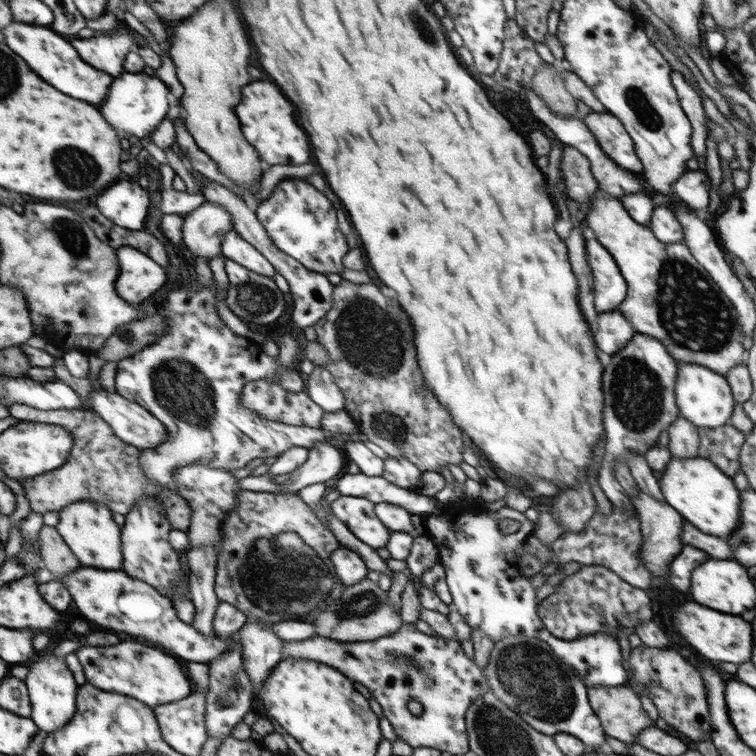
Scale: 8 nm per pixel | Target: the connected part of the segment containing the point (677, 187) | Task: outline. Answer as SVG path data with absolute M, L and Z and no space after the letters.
M690 170L676 180L672 185L672 191L691 209L703 213L709 200L709 186L709 178L704 172Z

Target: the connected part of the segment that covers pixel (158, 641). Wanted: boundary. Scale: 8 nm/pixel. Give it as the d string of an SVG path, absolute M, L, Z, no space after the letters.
M82 567L65 575L62 580L69 588L78 610L86 620L93 620L91 624L97 624L97 628L129 634L129 637L167 650L184 662L209 664L230 648L229 639L201 634L192 624L180 619L173 600L144 580L133 579L123 570Z

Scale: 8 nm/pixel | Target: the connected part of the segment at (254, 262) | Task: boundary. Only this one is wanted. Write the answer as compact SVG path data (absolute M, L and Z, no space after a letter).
M236 229L228 232L223 241L222 254L257 274L272 278L276 269L253 245L249 244Z

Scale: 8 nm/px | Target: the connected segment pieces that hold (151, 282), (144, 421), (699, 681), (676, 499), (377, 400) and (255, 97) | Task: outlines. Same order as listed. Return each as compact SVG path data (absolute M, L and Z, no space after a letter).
M135 248L117 250L121 256L121 280L116 284L121 299L131 304L140 304L153 296L172 274L168 267L159 266L147 254Z
M101 389L93 391L89 395L90 408L100 413L112 425L116 435L120 436L126 443L137 445L137 448L143 450L159 447L168 439L168 427L164 421L159 420L152 412L149 412L149 409L127 400L117 391L107 392L107 390Z
M643 644L630 650L629 666L633 672L630 678L631 688L634 684L645 686L644 694L657 708L659 718L663 718L667 725L685 735L691 745L698 740L711 738L707 687L699 669L671 649L649 648Z
M672 456L664 471L657 474L663 501L677 508L681 516L697 530L713 536L729 536L739 522L739 492L735 490L731 478L727 478L710 460L705 458Z
M341 279L332 285L330 309L312 324L316 341L326 350L327 362L323 365L332 376L332 381L343 395L343 410L365 434L369 442L379 446L391 458L407 457L419 467L421 472L437 472L449 464L461 462L463 438L461 431L452 423L447 408L440 404L435 393L423 384L425 380L419 372L416 347L411 340L413 330L405 312L391 304L375 286L353 284Z
M253 82L245 86L245 100L241 100L241 108L237 108L241 116L241 132L243 138L261 152L260 160L263 170L275 164L305 164L309 160L309 144L305 132L299 128L295 108L283 98L277 86L269 82Z

